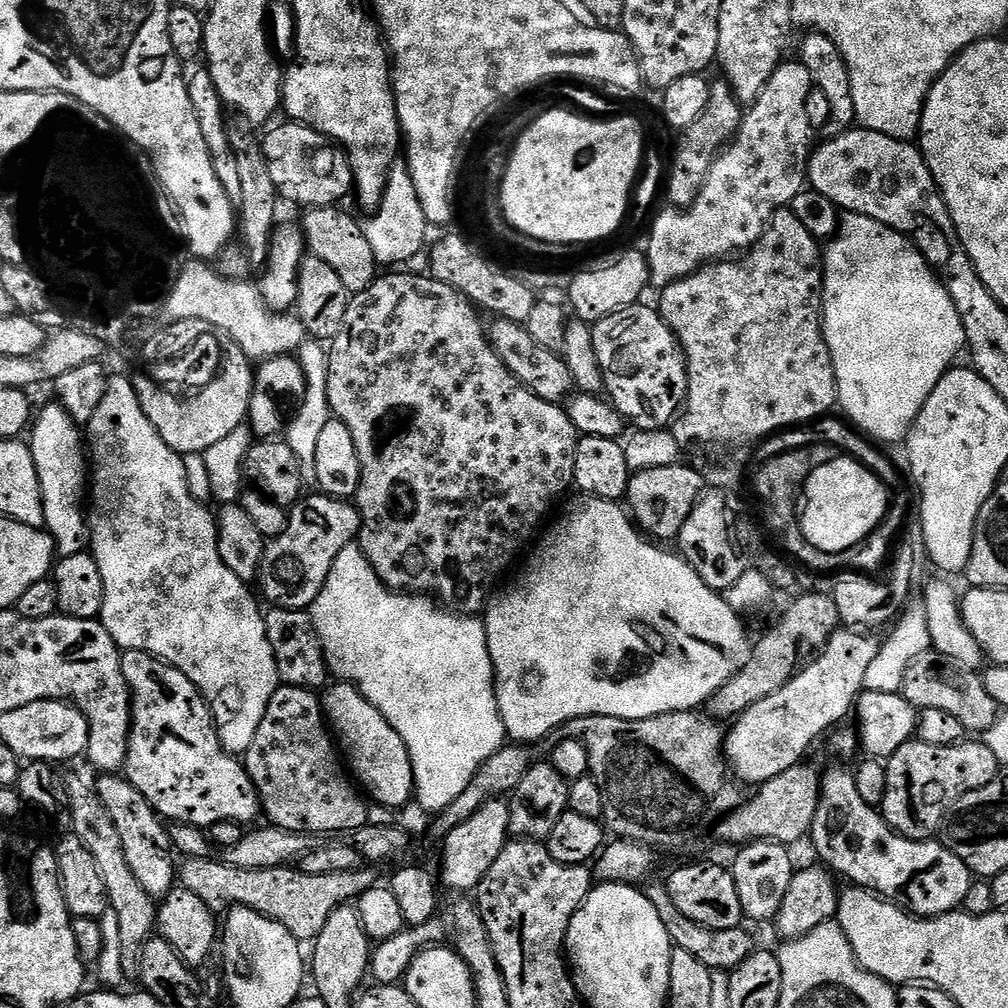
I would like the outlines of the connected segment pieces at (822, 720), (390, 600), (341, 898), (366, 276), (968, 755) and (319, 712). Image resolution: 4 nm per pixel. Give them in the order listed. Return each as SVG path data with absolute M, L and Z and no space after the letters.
M841 626L837 628L836 632L832 637L824 643L822 651L819 653L820 656L817 660L812 660L803 665L797 671L796 675L789 680L786 686L782 686L782 690L774 690L774 694L770 694L770 698L762 698L762 702L754 702L754 706L750 706L744 713L740 716L737 716L734 720L734 723L731 725L732 729L729 727L727 729L725 738L724 738L724 758L728 762L728 767L735 779L737 781L743 782L745 785L752 784L751 786L759 786L765 784L767 780L773 780L774 778L778 778L778 774L782 774L786 770L790 770L791 768L796 767L797 764L801 763L805 759L804 756L808 751L812 748L812 743L815 742L816 739L819 738L820 735L823 734L824 731L827 730L831 724L839 725L841 722L839 720L849 719L850 713L855 709L857 700L860 699L861 692L865 691L867 682L868 682L868 671L872 668L872 663L874 662L874 658L878 658L878 654L880 653L880 645L881 641L879 639L875 640L875 635L865 634L860 630L853 630L847 626Z
M355 543L346 546L346 550L342 550L342 554L338 554L338 558L334 558L334 566L330 566L330 574L326 578L324 588L318 594L315 602L312 603L310 611L312 621L318 630L320 641L324 647L324 661L328 664L329 673L341 681L351 681L355 684L359 692L382 714L382 718L386 718L386 722L390 722L390 726L394 726L394 730L398 730L402 742L406 742L406 750L410 754L410 762L414 770L414 782L416 783L415 803L420 803L429 814L435 814L446 806L450 806L450 802L454 802L454 798L458 798L458 794L462 794L462 790L466 790L466 786L470 786L476 771L499 748L505 747L506 744L504 723L500 717L498 702L496 701L496 677L492 675L490 650L486 642L483 619L457 614L443 606L438 606L435 599L424 594L392 591L378 578L378 574L370 566L368 559L365 558L363 550Z
M188 858L179 865L179 887L196 894L215 914L227 913L233 906L258 910L274 922L282 922L290 934L301 942L315 941L326 926L326 918L342 904L359 901L363 892L377 887L375 867L361 866L354 870L342 870L334 874L311 876L296 866L271 868L270 870L242 870L215 858Z
M340 206L307 209L303 213L302 240L307 251L328 263L338 273L338 278L342 278L346 290L355 294L366 290L366 286L376 281L378 265L374 250L370 250L370 242L366 242L363 223L359 219L356 221L350 213L343 212L342 209Z
M913 738L900 747L893 756L887 757L886 798L882 805L882 819L897 836L905 836L907 840L933 839L943 829L944 821L956 802L967 792L973 792L989 784L1001 771L1002 765L997 762L988 747L982 742L968 743L930 746L926 742Z
M281 686L276 689L270 706L266 706L266 714L262 714L254 742L250 742L247 752L243 753L242 763L256 787L263 819L268 819L265 821L273 828L311 832L314 836L328 838L331 832L351 834L369 823L369 801L361 795L353 777L346 771L337 741L326 723L321 697L311 688Z

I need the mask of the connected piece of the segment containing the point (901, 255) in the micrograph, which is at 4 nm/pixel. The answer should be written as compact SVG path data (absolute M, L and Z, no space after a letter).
M853 212L841 215L835 235L827 241L822 255L824 258L824 341L828 343L828 349L834 362L839 407L841 409L844 407L845 414L843 413L843 415L865 437L871 438L873 441L881 440L881 442L876 441L881 445L892 444L895 440L903 441L918 418L926 398L930 398L934 386L938 386L938 382L948 373L949 368L957 363L956 355L960 351L962 353L965 351L964 331L962 322L958 318L958 310L954 310L954 302L950 298L950 294L941 284L940 277L928 265L928 260L918 251L915 242L904 232L894 230L890 226L882 226L882 222L874 222L874 218Z

